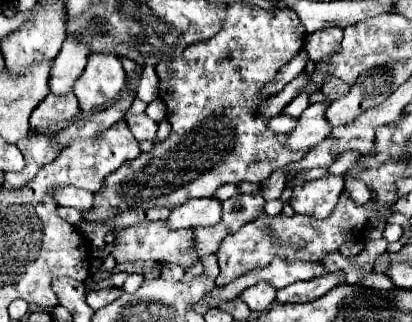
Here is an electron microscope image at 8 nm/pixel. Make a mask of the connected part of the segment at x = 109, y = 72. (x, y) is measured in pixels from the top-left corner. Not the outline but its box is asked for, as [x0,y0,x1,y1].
[74,54,126,114]

